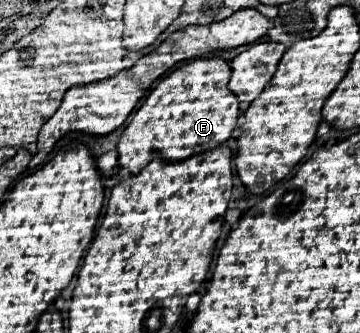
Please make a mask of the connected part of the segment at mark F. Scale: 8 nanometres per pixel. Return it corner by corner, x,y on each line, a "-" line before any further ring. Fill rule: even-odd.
213,57
189,61
163,77
157,87
151,89
117,143
119,167
137,175
151,163
153,153
175,163
223,145
231,137
239,117
239,99
235,99
227,87
229,75
229,65
223,59

